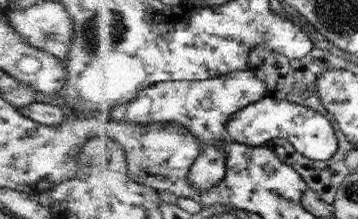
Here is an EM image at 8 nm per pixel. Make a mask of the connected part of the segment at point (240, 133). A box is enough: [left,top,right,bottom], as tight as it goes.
[227,94,339,161]

